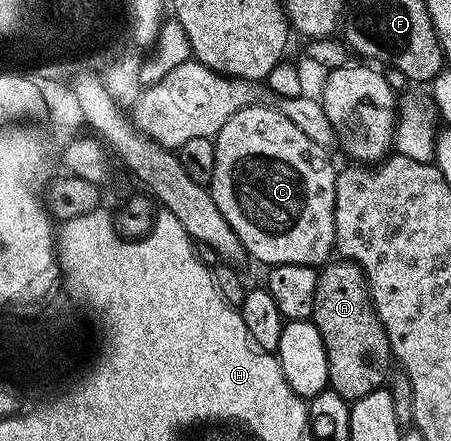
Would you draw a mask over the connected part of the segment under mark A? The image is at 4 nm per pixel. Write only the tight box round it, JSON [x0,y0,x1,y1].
[310,260,393,403]

